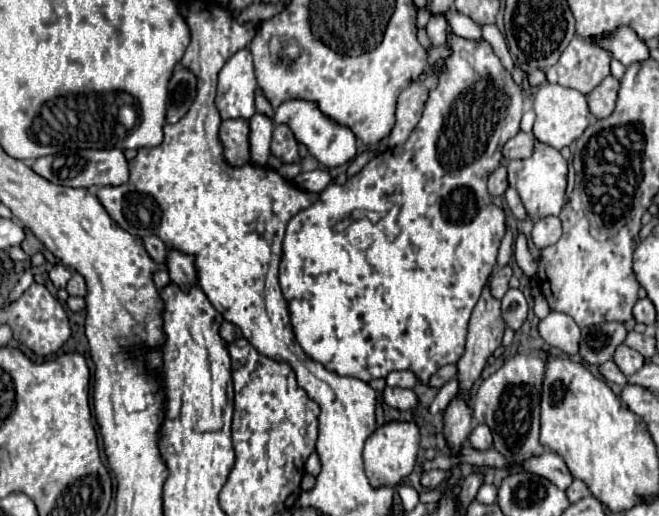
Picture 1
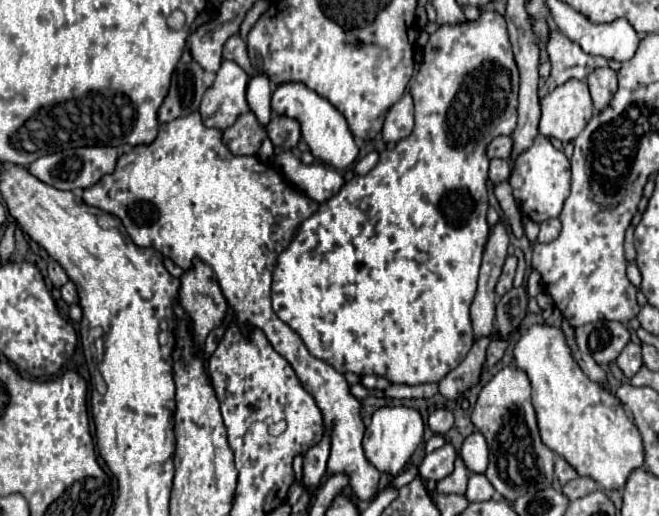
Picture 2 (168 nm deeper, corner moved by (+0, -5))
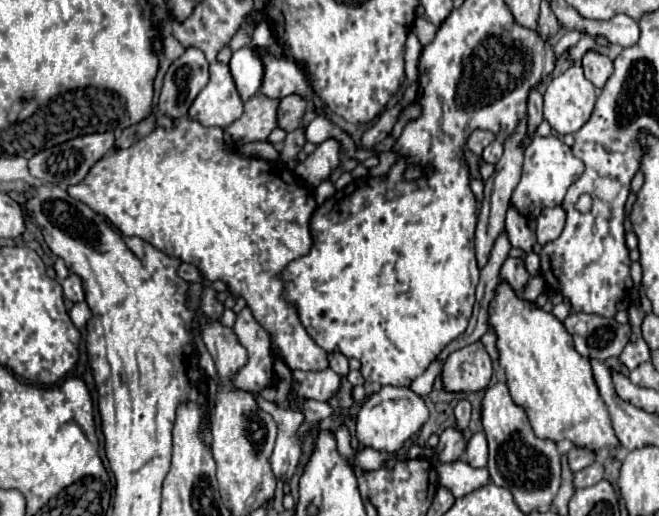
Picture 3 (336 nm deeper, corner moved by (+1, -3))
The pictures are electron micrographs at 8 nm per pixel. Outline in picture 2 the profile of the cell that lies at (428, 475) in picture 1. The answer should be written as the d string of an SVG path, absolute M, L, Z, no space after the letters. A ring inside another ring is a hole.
M445 444L443 448L425 456L425 460L419 466L419 476L425 480L433 480L433 482L447 478L453 472L455 456L457 456L455 448L451 444Z

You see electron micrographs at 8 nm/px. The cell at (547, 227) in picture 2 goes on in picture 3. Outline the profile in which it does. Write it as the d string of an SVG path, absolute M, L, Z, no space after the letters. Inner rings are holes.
M562 206L542 210L542 214L536 218L538 244L544 246L544 244L556 240L562 234L564 224L566 224L566 212L562 210Z

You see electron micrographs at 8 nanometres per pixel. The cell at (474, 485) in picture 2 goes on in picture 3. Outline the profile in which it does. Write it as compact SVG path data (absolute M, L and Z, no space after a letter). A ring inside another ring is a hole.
M464 458L440 464L438 476L440 476L440 486L450 490L454 494L454 498L460 498L490 482L486 468L474 468Z

